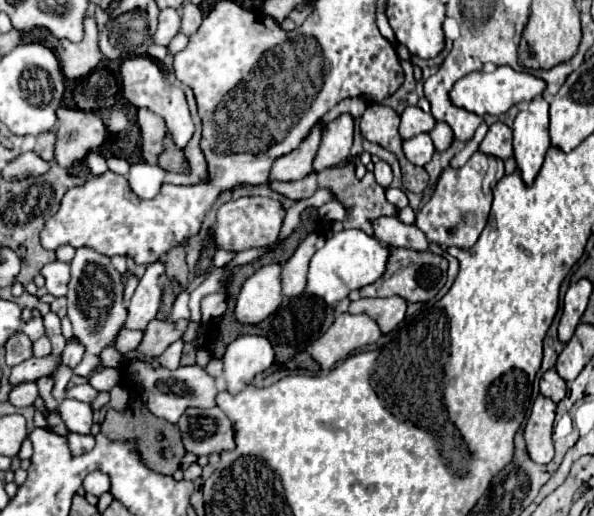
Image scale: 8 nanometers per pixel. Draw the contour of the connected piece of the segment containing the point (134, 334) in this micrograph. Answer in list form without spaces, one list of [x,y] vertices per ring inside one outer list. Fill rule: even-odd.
[[[121,328],[119,334],[117,334],[117,338],[115,338],[115,342],[113,342],[113,348],[117,352],[121,352],[121,354],[127,354],[131,350],[137,350],[141,338],[143,338],[143,332],[129,330],[129,328]]]

